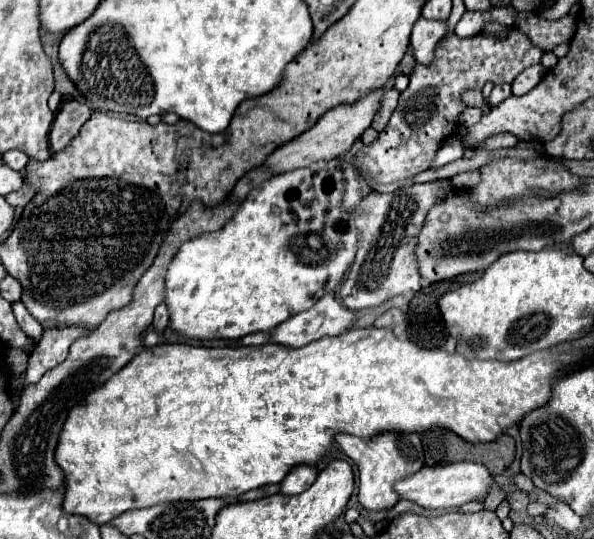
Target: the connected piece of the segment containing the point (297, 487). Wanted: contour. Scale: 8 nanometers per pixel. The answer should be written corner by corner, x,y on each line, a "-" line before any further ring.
297,465
289,471
289,475
281,481
281,495
299,495
305,489
309,489
313,485
313,481
317,479
317,469
315,467
307,467
307,465

